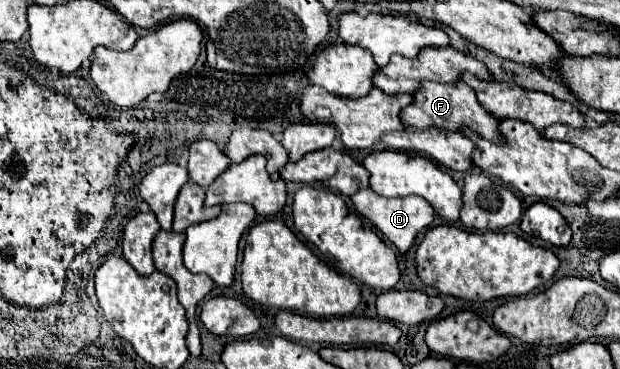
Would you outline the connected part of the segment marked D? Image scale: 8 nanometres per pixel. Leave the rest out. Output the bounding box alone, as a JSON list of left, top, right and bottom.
[351,189,435,253]

